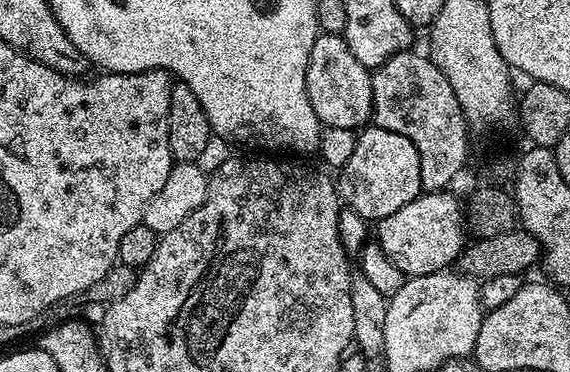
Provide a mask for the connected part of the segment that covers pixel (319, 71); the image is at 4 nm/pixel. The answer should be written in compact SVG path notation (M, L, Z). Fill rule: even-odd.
M320 33L315 39L313 52L309 52L307 95L309 104L313 104L313 112L323 126L358 131L371 122L371 70L363 66L357 56L353 56L347 47L347 39L338 34Z

